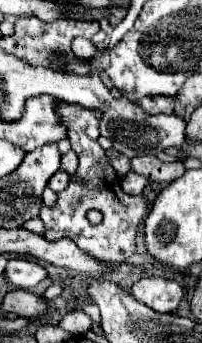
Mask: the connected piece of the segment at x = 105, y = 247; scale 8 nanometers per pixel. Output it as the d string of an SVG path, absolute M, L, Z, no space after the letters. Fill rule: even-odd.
M61 103L59 105L59 117L67 125L69 141L73 151L79 157L79 167L75 175L71 177L71 183L65 191L59 193L55 207L41 207L41 219L45 223L45 239L63 239L69 237L77 243L79 249L85 253L91 253L91 257L97 257L99 261L113 261L123 263L127 261L137 249L135 249L135 237L137 237L137 225L147 215L147 201L143 197L131 197L121 191L119 177L113 171L113 167L107 161L105 149L97 143L99 139L99 121L101 111L85 109L81 105ZM97 209L103 213L103 221L99 225L91 225L87 219L87 211Z

